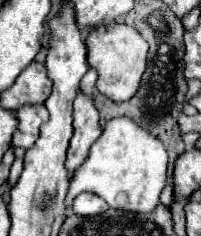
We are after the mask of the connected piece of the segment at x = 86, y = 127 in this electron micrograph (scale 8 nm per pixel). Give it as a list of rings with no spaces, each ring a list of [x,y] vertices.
[[[79,88],[77,98],[73,102],[73,138],[71,138],[67,162],[65,162],[65,166],[69,170],[77,168],[77,164],[81,164],[81,160],[85,160],[93,140],[97,140],[99,134],[101,134],[99,112],[93,104],[93,98],[83,94]]]

